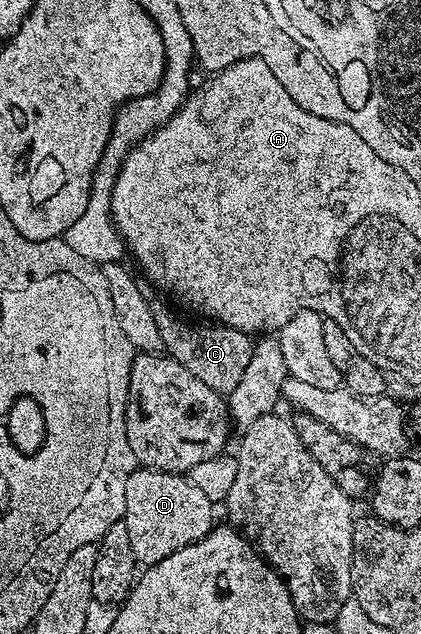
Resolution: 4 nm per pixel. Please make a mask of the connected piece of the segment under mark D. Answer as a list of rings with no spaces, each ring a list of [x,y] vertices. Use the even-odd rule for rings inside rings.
[[[137,467],[129,475],[129,483],[125,483],[125,511],[123,522],[129,531],[129,544],[133,547],[133,555],[140,566],[146,567],[165,559],[165,555],[173,555],[173,551],[181,551],[181,547],[189,547],[193,543],[203,541],[216,524],[213,502],[205,499],[205,494],[182,473],[162,473],[159,469]]]

